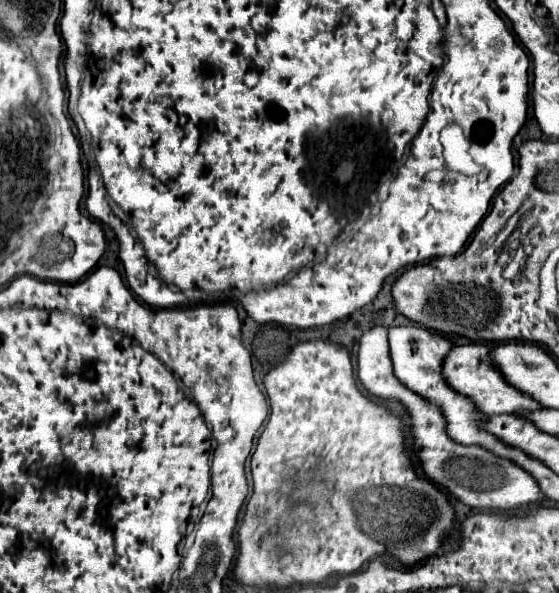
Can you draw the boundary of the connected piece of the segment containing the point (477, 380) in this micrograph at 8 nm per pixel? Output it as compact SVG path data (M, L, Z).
M466 344L466 346L454 346L444 362L442 362L442 378L444 382L458 394L470 398L476 408L484 414L516 414L520 410L538 410L542 408L534 400L528 400L528 396L522 396L516 388L510 388L498 370L492 368L488 360L488 346L484 344Z

